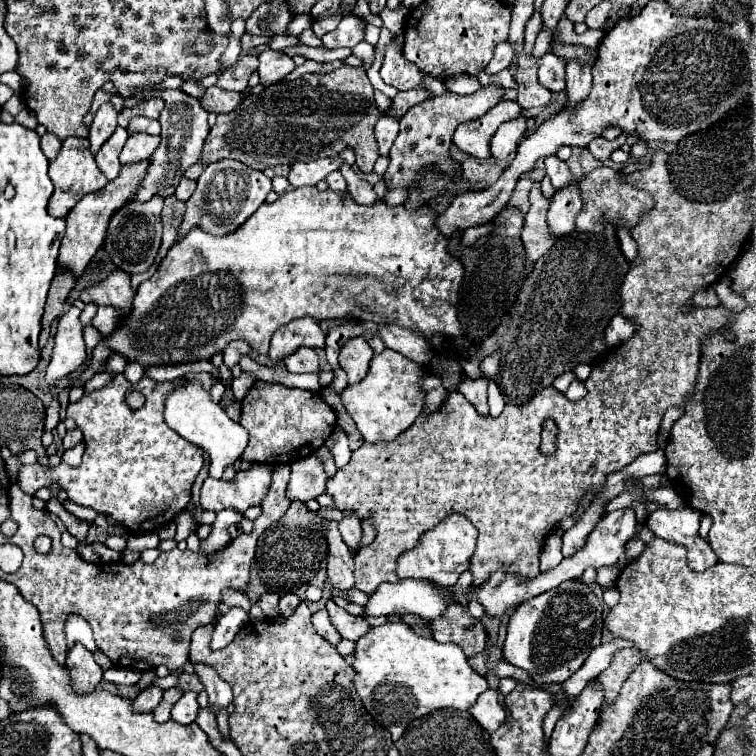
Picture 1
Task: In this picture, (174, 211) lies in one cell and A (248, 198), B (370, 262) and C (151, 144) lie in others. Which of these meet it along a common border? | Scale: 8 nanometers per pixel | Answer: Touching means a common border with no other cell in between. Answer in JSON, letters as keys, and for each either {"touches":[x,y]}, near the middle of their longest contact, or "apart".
{"A":{"touches":[181,221]},"B":{"touches":[166,252]},"C":"apart"}

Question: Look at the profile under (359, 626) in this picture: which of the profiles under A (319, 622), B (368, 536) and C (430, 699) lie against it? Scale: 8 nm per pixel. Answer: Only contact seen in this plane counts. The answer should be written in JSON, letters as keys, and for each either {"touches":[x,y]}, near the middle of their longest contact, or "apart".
{"A":{"touches":[332,623]},"B":"apart","C":{"touches":[363,635]}}

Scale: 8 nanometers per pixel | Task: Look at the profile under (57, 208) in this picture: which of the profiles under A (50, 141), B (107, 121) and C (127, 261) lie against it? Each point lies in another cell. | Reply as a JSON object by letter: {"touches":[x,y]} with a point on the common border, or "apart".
{"A":{"touches":[58,151]},"B":{"touches":[89,147]},"C":"apart"}

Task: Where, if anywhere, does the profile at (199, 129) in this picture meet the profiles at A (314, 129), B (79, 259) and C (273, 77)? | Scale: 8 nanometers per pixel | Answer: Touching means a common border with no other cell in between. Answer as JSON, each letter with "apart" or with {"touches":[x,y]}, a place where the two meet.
{"A":{"touches":[200,152]},"B":{"touches":[140,180]},"C":"apart"}

